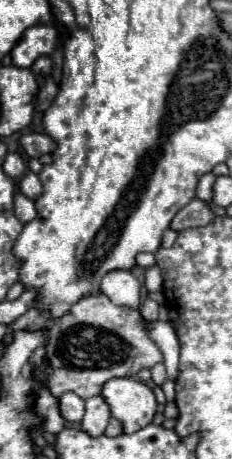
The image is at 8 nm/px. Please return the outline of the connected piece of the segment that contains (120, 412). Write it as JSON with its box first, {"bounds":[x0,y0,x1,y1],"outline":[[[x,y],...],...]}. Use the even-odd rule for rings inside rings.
{"bounds":[101,378,157,434],"outline":[[[135,378],[109,380],[103,386],[101,396],[107,400],[111,416],[123,424],[123,434],[145,428],[157,412],[153,390]]]}

